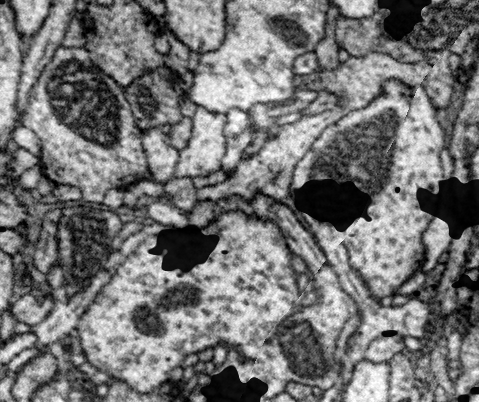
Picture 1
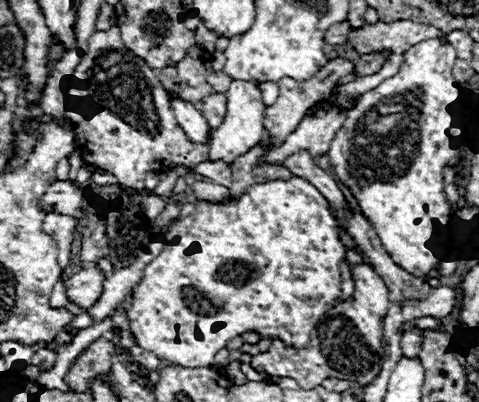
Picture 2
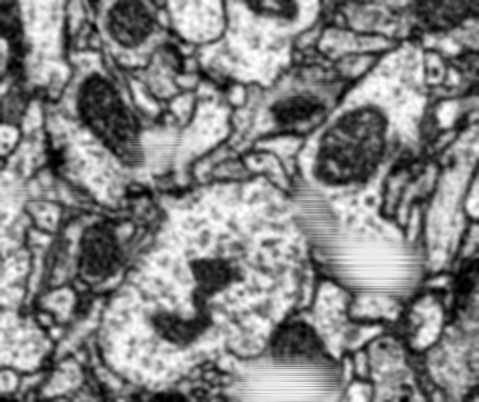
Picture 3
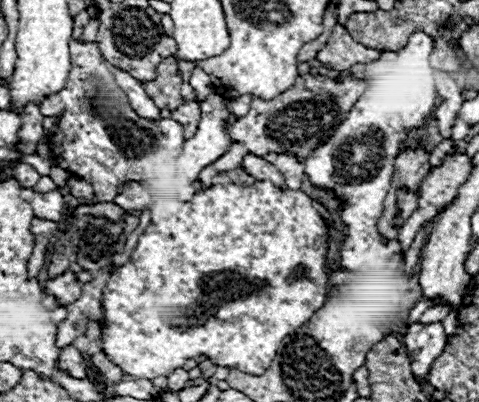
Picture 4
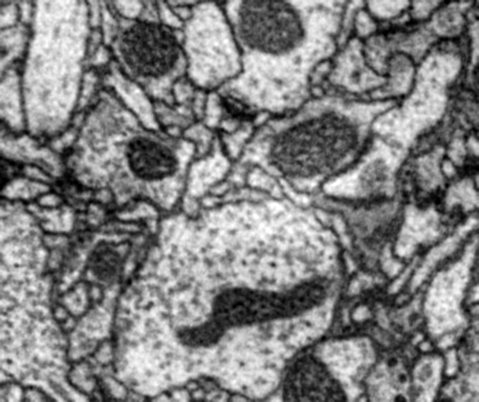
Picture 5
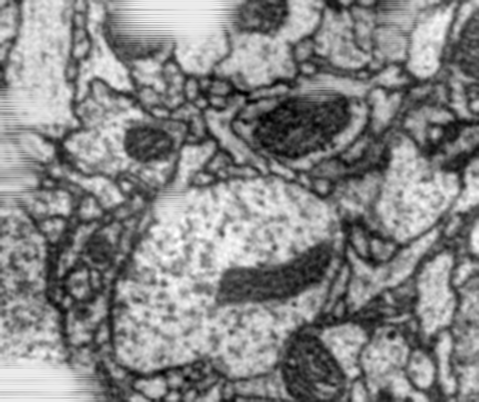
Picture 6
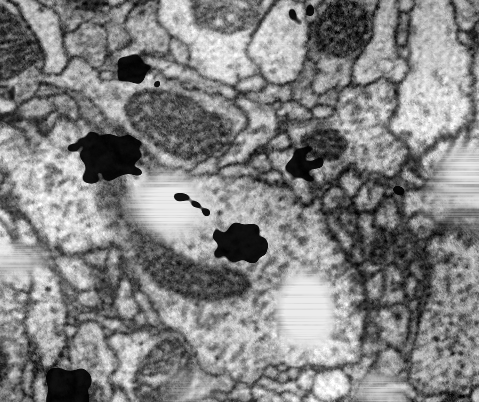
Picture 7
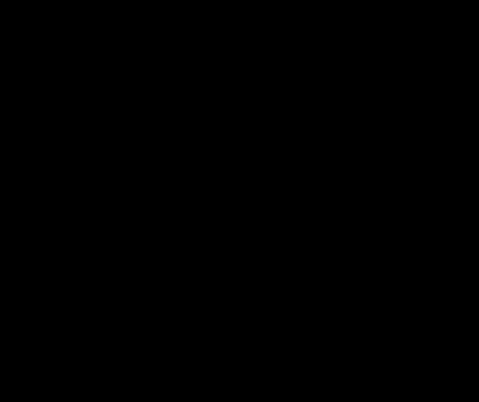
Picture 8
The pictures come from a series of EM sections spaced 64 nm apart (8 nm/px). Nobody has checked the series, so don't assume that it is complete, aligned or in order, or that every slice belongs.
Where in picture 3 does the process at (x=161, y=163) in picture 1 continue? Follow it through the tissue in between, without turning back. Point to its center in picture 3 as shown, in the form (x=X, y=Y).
(x=150, y=105)

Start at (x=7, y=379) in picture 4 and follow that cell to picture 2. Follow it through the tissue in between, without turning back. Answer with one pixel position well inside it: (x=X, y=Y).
(x=44, y=360)

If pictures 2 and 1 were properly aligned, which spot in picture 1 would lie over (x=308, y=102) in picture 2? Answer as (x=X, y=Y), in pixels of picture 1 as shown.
(x=274, y=130)

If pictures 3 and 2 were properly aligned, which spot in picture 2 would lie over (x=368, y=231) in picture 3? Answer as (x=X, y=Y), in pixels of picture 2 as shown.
(x=407, y=220)

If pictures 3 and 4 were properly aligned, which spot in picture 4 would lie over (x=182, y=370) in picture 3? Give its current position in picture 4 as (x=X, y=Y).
(x=178, y=358)

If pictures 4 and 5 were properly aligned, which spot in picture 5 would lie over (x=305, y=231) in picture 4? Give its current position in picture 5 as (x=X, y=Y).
(x=312, y=254)

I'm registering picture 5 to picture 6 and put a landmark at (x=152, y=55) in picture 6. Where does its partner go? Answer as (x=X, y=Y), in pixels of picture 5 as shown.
(x=164, y=73)

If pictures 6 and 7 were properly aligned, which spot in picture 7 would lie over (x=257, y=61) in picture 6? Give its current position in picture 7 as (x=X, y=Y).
(x=221, y=61)

